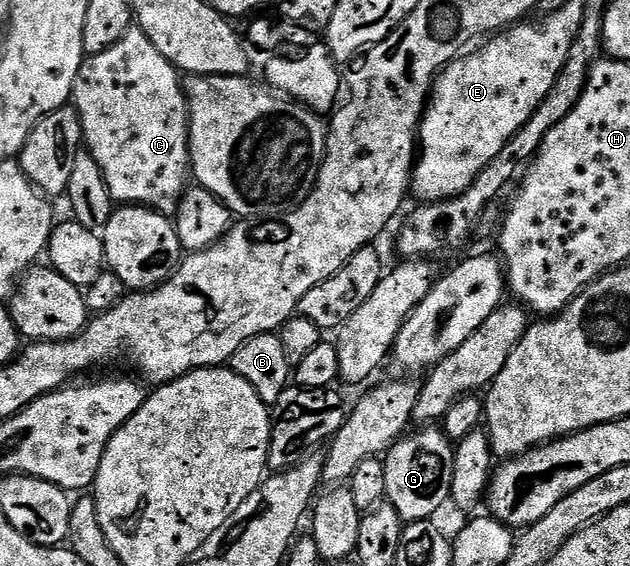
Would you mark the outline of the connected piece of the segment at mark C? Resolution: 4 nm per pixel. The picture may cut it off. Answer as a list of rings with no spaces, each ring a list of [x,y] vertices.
[[[133,28],[126,32],[126,36],[122,36],[122,40],[118,40],[118,44],[114,44],[114,48],[106,48],[106,52],[98,52],[85,57],[72,89],[71,101],[76,107],[80,123],[82,124],[82,132],[84,133],[83,145],[86,147],[87,153],[91,154],[94,160],[98,160],[98,168],[102,168],[102,176],[106,176],[106,184],[112,193],[113,203],[148,206],[150,209],[158,210],[164,215],[175,215],[176,209],[180,206],[180,198],[190,185],[188,101],[184,95],[181,71],[177,70],[170,60],[166,60],[166,56],[162,56],[162,52],[158,52],[158,48],[154,48],[150,36],[146,36],[144,30]]]

